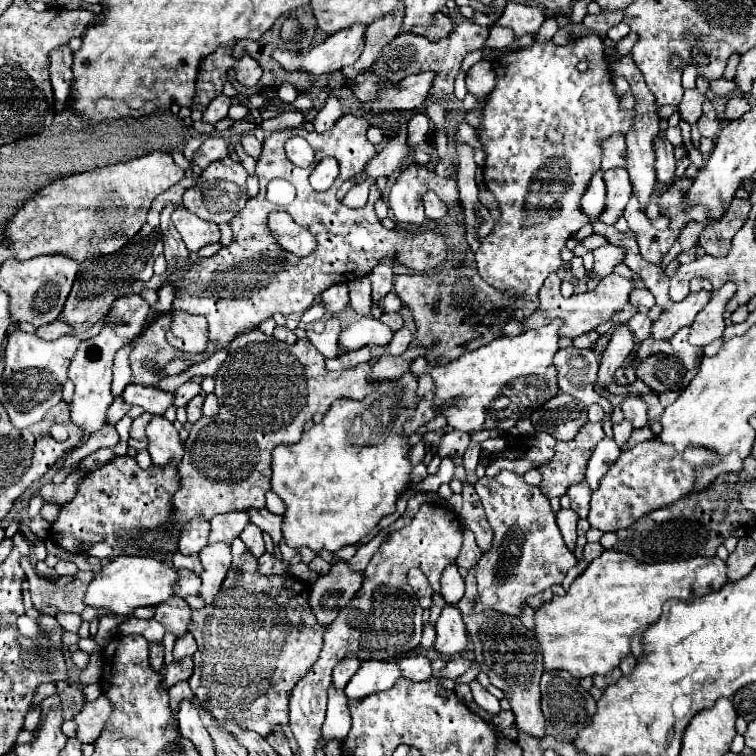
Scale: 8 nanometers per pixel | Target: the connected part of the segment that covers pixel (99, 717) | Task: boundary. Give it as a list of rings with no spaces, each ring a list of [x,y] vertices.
[[[100,696],[98,700],[94,702],[88,702],[82,712],[78,716],[74,716],[76,724],[78,724],[78,734],[76,738],[80,742],[94,742],[102,728],[106,726],[106,720],[110,718],[110,712],[112,712],[112,704],[110,700],[106,700],[106,696]]]

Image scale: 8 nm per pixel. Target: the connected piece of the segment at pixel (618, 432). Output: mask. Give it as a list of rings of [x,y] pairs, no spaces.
[[[624,420],[624,422],[620,422],[620,424],[614,424],[614,440],[616,440],[616,444],[618,444],[620,448],[626,444],[626,440],[628,440],[630,434],[632,434],[632,430],[634,430],[634,426],[632,426],[628,420]]]

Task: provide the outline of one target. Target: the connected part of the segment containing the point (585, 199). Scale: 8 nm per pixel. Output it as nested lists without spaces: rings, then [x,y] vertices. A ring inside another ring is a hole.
[[[596,172],[586,188],[586,194],[582,196],[582,212],[588,216],[600,216],[602,206],[606,206],[606,186],[602,180],[602,172]]]

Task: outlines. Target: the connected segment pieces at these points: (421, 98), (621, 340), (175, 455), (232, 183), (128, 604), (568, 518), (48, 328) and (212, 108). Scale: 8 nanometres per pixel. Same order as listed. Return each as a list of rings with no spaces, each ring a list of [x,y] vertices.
[[[420,72],[406,76],[396,88],[390,88],[380,94],[378,100],[364,104],[364,110],[374,112],[392,112],[392,110],[414,110],[420,108],[430,92],[434,82],[434,72]]]
[[[618,326],[612,334],[610,344],[606,346],[606,350],[602,352],[602,360],[600,360],[600,372],[598,372],[598,386],[600,392],[606,396],[610,394],[610,384],[616,384],[616,370],[620,366],[624,366],[630,358],[630,354],[634,352],[636,342],[634,336],[630,332],[628,326]]]
[[[154,416],[146,428],[146,434],[148,452],[156,466],[166,466],[170,460],[174,464],[180,464],[184,456],[184,444],[180,442],[176,428],[164,416]]]
[[[222,158],[212,162],[198,178],[196,186],[188,188],[184,192],[184,208],[188,208],[192,214],[196,214],[202,220],[214,222],[214,224],[222,224],[228,222],[236,216],[236,212],[240,212],[246,202],[248,202],[248,192],[246,192],[246,178],[248,172],[244,170],[244,166],[238,160],[232,158]]]
[[[118,556],[114,562],[106,564],[100,574],[88,586],[84,602],[94,608],[106,608],[114,614],[130,614],[138,606],[156,606],[174,596],[174,586],[178,582],[178,572],[152,556]]]
[[[562,508],[556,514],[556,522],[558,522],[558,528],[560,528],[562,536],[564,536],[566,546],[570,550],[574,550],[574,546],[576,546],[576,522],[578,522],[578,514],[572,508],[568,508],[568,510]]]
[[[56,320],[50,324],[39,327],[35,334],[44,340],[56,340],[62,336],[69,336],[73,332],[72,327],[65,322]]]
[[[220,94],[220,96],[216,96],[216,98],[208,104],[208,108],[204,110],[202,120],[204,120],[204,122],[210,122],[210,124],[216,124],[218,120],[226,118],[228,108],[230,108],[230,98],[224,96],[224,94]]]

